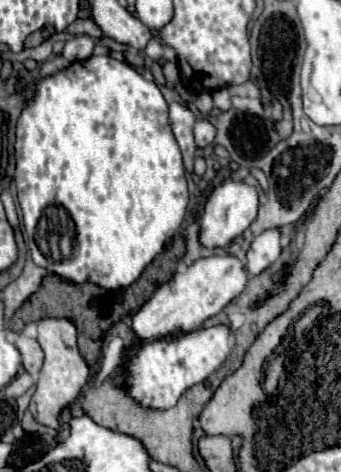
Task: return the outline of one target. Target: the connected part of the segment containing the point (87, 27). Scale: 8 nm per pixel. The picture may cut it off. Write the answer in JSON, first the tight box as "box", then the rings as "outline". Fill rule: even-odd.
{"box":[67,19,103,37],"outline":[[[75,19],[71,25],[69,25],[69,29],[67,29],[69,33],[73,33],[73,35],[91,35],[91,37],[103,37],[103,33],[101,33],[101,29],[97,29],[97,25],[91,21],[91,19]]]}

